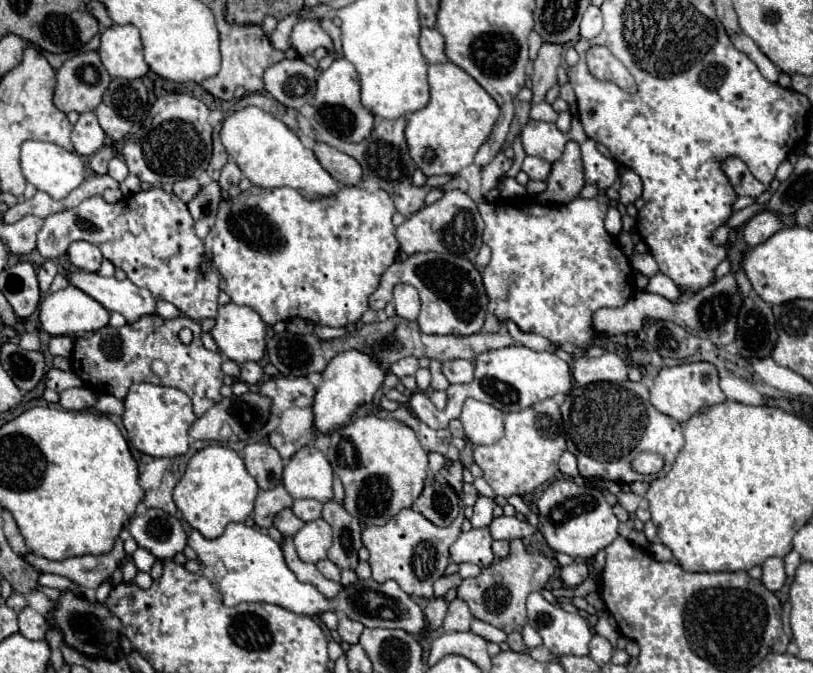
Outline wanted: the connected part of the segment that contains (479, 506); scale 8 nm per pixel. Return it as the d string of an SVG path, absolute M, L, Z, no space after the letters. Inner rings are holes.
M479 496L475 506L473 506L473 518L471 518L471 524L473 528L485 528L491 524L493 520L493 508L495 508L495 502L491 498L485 498L485 496Z

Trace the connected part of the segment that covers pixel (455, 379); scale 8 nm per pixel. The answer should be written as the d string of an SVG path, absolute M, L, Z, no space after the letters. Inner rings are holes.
M445 360L441 362L441 372L449 384L463 384L473 380L473 364L469 360Z

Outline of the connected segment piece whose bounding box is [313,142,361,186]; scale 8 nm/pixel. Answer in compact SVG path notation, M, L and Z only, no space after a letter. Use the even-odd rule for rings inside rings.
M317 142L313 146L313 152L319 160L319 164L331 174L333 180L337 180L339 184L351 186L351 184L359 184L361 182L361 166L357 160L353 160L351 156L335 150L329 144Z

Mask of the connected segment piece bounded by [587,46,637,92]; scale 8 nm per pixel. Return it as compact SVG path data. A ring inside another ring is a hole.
M591 46L587 50L587 66L591 74L599 80L611 80L625 92L637 90L637 84L633 76L627 72L627 68L603 46Z

